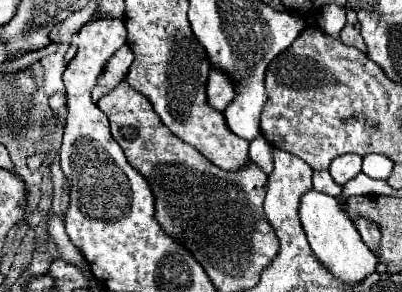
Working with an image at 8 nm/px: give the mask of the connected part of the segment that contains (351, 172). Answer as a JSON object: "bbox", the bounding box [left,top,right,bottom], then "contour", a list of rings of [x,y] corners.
{"bbox":[328,155,362,185],"contour":[[[342,155],[330,163],[328,171],[338,185],[346,185],[350,179],[354,179],[360,173],[360,167],[362,167],[360,155]]]}

